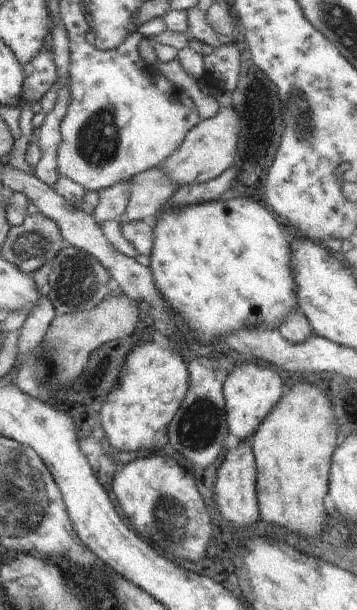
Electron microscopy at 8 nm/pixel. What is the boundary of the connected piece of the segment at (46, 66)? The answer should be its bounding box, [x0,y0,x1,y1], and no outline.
[18,34,59,109]

